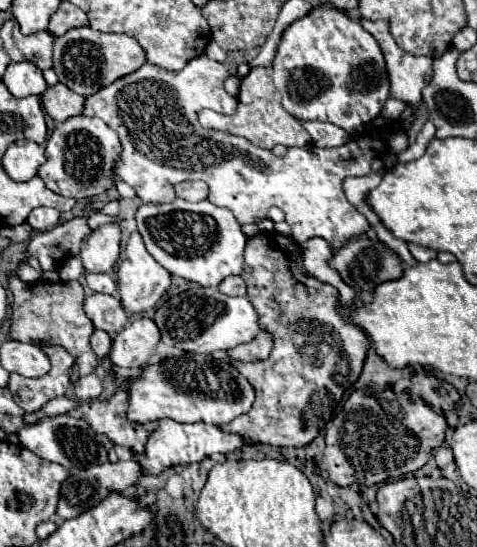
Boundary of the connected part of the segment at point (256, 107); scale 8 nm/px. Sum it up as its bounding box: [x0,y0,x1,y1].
[198,67,310,149]

